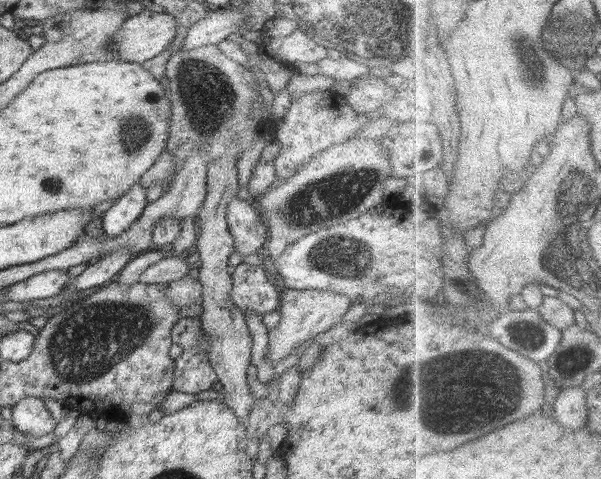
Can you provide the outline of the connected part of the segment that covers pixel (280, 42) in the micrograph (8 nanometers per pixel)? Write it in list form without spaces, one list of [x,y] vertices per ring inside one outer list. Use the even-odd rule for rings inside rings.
[[[300,28],[285,37],[270,38],[266,44],[278,60],[292,64],[310,64],[326,58],[326,48],[317,44]]]

